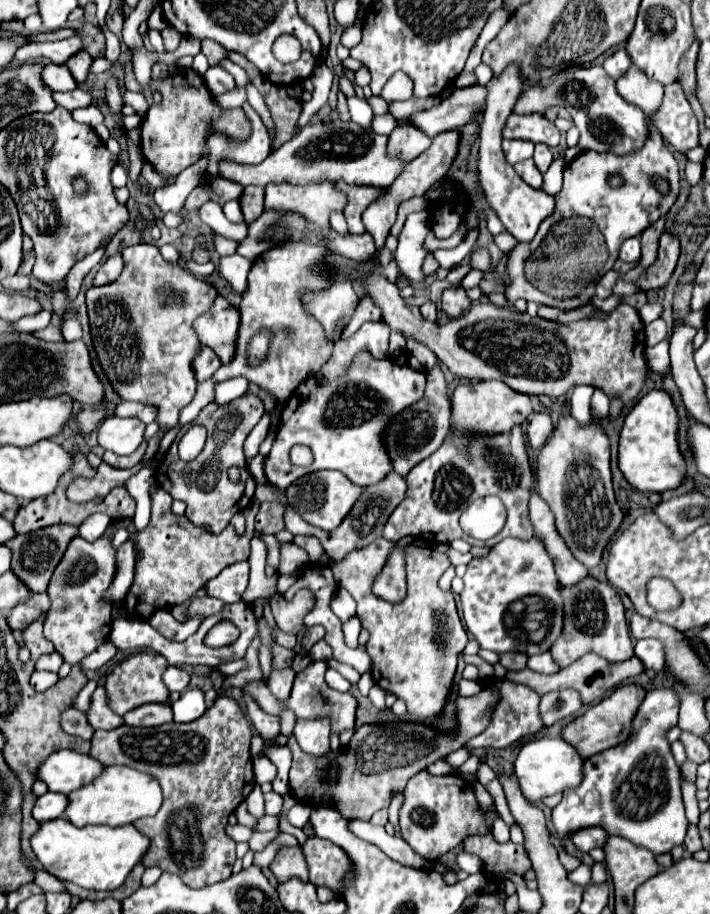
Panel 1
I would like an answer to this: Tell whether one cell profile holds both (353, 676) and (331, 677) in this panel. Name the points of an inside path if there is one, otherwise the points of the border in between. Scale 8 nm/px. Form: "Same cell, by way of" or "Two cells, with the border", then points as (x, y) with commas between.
Two cells, with the border (329, 668), (335, 669), (336, 671), (338, 671), (338, 673), (341, 673), (347, 679), (347, 681), (350, 681), (353, 687)

